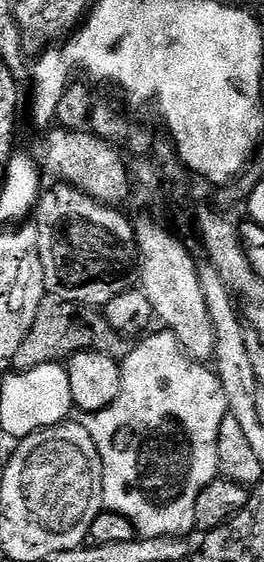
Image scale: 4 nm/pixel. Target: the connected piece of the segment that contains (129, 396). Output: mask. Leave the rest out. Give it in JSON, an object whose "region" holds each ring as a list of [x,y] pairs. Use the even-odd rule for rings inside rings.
{"region":[[[168,331],[163,333],[153,332],[145,336],[144,341],[128,358],[123,358],[122,368],[124,370],[124,389],[118,400],[110,407],[99,409],[96,413],[85,412],[82,423],[90,431],[94,443],[100,446],[100,454],[104,460],[104,503],[113,513],[121,513],[133,522],[139,534],[144,537],[182,537],[191,534],[192,528],[197,528],[196,504],[200,502],[200,496],[211,481],[217,480],[221,472],[220,464],[220,428],[224,418],[229,416],[230,402],[228,395],[223,389],[223,383],[213,370],[207,369],[207,364],[195,360],[185,352],[178,338]]]}

